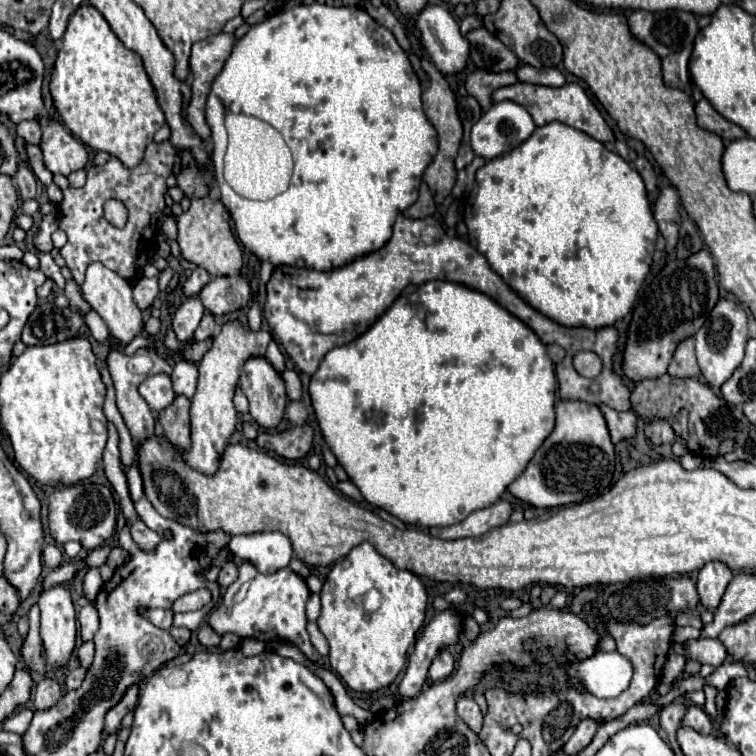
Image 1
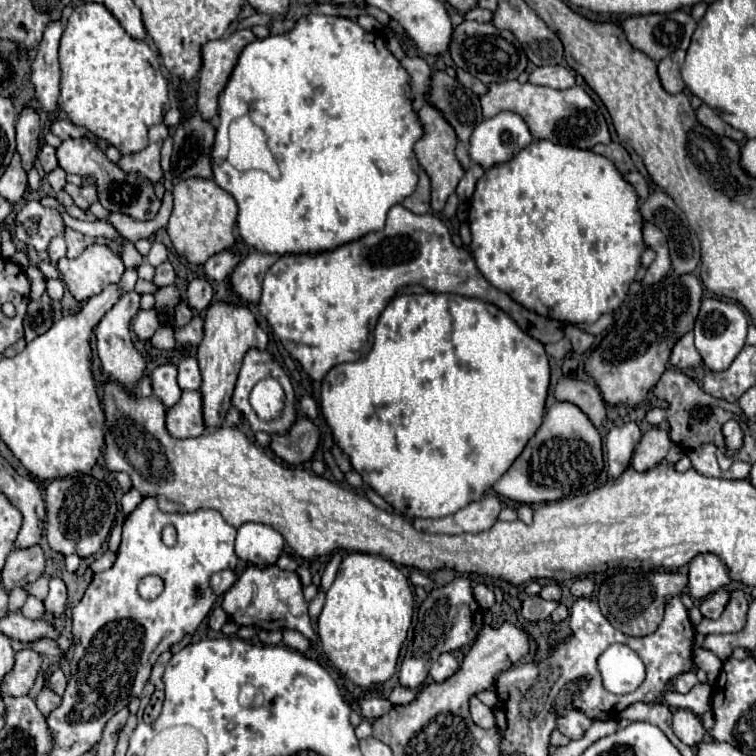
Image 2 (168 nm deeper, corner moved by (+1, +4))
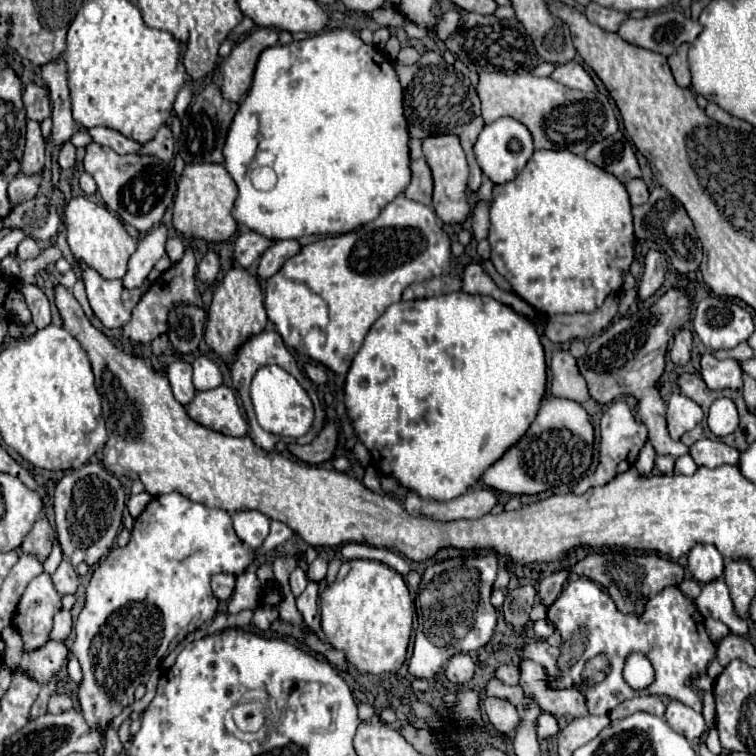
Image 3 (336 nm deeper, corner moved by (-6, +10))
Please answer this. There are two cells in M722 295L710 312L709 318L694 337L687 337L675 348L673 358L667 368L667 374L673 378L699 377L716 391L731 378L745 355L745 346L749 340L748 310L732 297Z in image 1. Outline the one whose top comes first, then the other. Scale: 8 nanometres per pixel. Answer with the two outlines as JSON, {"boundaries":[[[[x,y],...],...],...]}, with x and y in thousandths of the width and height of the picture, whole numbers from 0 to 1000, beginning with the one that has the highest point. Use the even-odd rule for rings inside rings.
{"boundaries":[[[[955,390],[934,427],[918,443],[919,470],[927,489],[927,500],[947,517],[954,515],[955,508],[967,500],[976,483],[981,480],[985,458],[991,450],[989,410],[971,394],[963,394],[966,397],[960,397],[960,390]]],[[[909,446],[893,460],[890,474],[882,487],[882,495],[890,500],[927,500],[927,489],[919,470],[918,446]]]]}

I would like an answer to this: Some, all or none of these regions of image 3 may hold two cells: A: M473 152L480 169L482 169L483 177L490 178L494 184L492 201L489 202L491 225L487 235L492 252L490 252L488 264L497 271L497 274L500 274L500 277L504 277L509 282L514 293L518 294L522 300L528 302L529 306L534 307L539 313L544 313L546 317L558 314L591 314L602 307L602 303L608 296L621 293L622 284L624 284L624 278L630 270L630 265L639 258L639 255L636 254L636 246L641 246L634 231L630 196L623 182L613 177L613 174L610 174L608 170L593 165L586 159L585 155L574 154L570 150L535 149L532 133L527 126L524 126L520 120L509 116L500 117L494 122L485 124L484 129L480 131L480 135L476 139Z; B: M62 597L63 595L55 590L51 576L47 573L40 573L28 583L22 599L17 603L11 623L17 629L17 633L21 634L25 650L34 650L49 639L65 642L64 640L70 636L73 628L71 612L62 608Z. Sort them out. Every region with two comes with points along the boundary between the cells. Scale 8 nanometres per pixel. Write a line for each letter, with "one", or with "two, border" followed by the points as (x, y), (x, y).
A: two, border (535, 149), (523, 168), (514, 177), (502, 184), (494, 184)
B: two, border (61, 607), (52, 618), (51, 628), (48, 632), (49, 638)

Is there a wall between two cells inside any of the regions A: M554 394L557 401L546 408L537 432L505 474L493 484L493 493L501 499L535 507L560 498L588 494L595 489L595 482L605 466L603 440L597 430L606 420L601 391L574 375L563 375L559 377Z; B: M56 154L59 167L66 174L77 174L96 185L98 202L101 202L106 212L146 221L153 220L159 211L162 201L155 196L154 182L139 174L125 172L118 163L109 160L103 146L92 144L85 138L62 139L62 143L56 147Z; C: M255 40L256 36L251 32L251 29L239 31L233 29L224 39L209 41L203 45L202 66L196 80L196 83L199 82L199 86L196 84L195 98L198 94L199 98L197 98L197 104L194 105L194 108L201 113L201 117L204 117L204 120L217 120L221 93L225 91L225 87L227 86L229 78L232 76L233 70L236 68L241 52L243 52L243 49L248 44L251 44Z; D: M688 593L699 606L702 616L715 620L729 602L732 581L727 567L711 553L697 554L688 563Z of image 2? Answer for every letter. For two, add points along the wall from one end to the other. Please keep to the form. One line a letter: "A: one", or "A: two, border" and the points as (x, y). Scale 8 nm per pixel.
A: two, border (557, 401), (573, 403), (596, 429)
B: one
C: one
D: two, border (728, 588), (720, 587), (697, 602)

